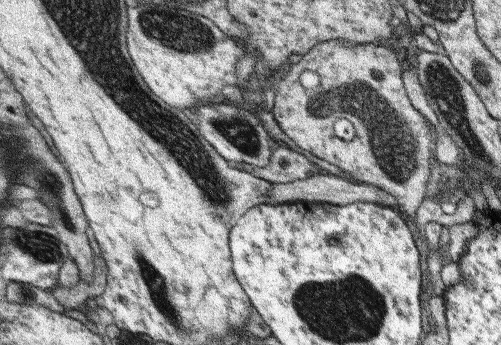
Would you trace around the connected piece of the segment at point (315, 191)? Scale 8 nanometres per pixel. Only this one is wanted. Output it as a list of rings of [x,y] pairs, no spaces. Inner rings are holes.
[[[332,170],[324,175],[312,174],[310,176],[306,176],[304,179],[298,179],[288,183],[270,183],[270,188],[268,188],[268,200],[266,200],[266,204],[274,205],[286,202],[295,202],[298,200],[329,203],[339,206],[352,202],[368,202],[382,203],[383,206],[394,206],[396,209],[399,207],[398,201],[396,201],[390,193],[386,193],[386,191],[382,191],[376,186],[350,182],[346,180],[346,177],[336,175]]]

